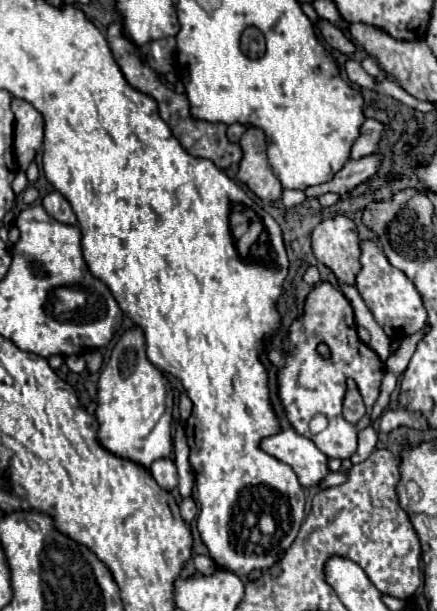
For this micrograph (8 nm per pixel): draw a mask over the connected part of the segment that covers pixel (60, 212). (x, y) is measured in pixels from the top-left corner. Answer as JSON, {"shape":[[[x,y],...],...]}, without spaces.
{"shape":[[[49,192],[43,198],[43,208],[47,210],[49,216],[53,216],[55,220],[59,220],[63,224],[77,224],[77,218],[75,218],[69,202],[59,192]]]}

